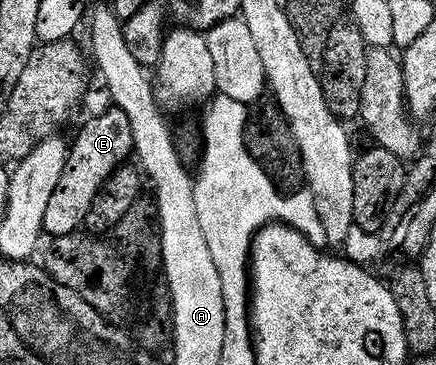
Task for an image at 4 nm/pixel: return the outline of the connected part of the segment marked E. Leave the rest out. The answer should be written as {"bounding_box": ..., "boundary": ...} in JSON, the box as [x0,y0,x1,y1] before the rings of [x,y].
{"bounding_box":[42,106,134,237],"boundary":[[[113,106],[107,108],[107,112],[102,112],[95,120],[88,121],[79,130],[74,144],[72,140],[72,143],[69,145],[64,174],[60,174],[60,186],[56,186],[56,190],[52,190],[52,199],[48,201],[48,211],[44,214],[42,231],[47,237],[67,236],[79,231],[85,225],[88,210],[92,210],[92,202],[99,190],[104,186],[104,182],[108,182],[111,174],[129,161],[126,159],[131,159],[134,143],[132,142],[132,126],[128,123],[128,116],[121,112],[119,108]]]}

